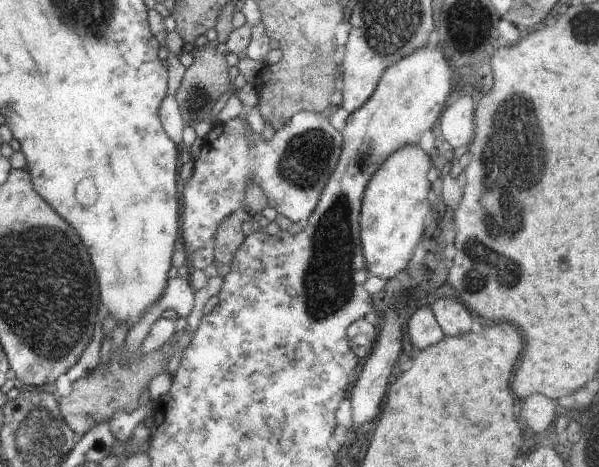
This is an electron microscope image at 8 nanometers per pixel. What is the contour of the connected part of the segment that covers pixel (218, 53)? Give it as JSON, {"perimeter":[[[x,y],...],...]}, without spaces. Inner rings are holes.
{"perimeter":[[[207,44],[193,51],[194,61],[186,68],[184,77],[175,98],[179,103],[183,120],[189,122],[203,122],[209,120],[210,112],[215,103],[229,88],[229,64],[225,61],[224,50],[215,44]]]}

